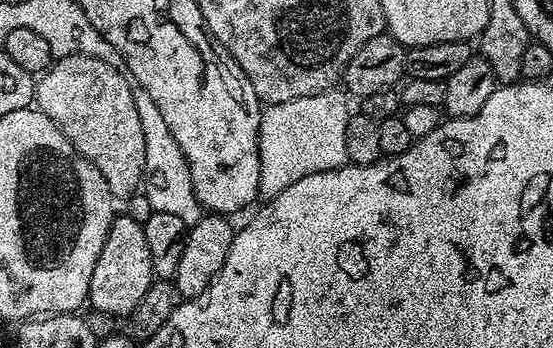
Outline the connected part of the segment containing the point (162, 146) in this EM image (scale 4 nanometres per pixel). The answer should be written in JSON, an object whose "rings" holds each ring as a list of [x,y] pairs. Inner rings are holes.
{"rings":[[[139,91],[135,94],[135,102],[137,103],[137,115],[141,119],[141,131],[145,133],[142,196],[149,199],[154,212],[177,215],[177,219],[181,219],[184,227],[190,227],[200,216],[201,206],[191,186],[191,176],[185,155],[177,139],[169,135],[169,127],[165,127],[165,121],[161,119],[161,111],[157,111],[153,99],[149,99],[149,95]]]}

